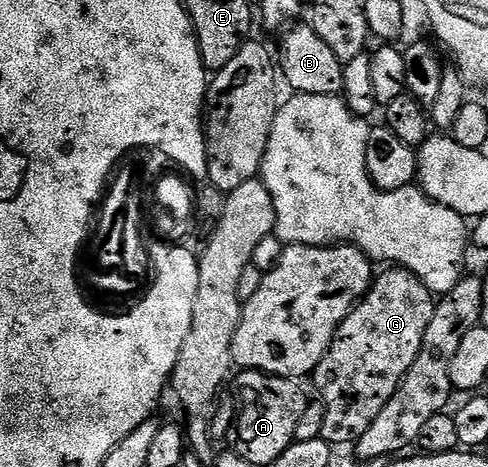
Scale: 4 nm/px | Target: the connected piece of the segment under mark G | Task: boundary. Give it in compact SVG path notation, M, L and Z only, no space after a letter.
M389 266L385 273L378 275L369 285L364 296L343 318L343 322L335 330L335 338L319 366L313 371L311 383L317 387L316 395L325 405L323 430L320 439L326 440L330 446L337 444L356 445L359 437L367 434L371 422L379 418L379 410L391 402L391 394L399 386L401 379L411 370L411 362L419 354L419 346L423 346L423 334L427 334L427 325L431 323L431 314L435 297L423 286L423 282L415 274L405 268Z

